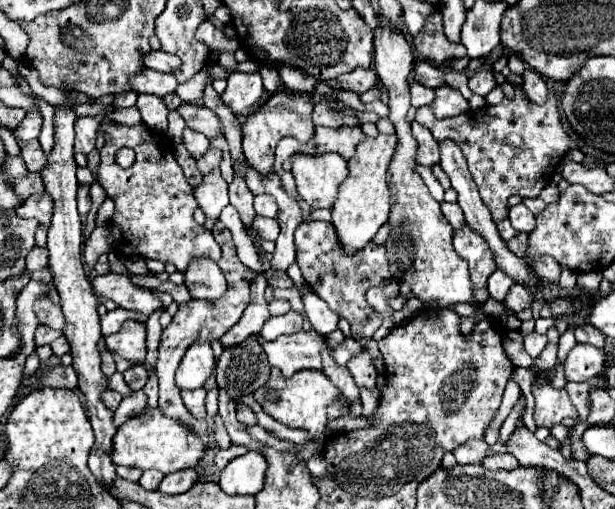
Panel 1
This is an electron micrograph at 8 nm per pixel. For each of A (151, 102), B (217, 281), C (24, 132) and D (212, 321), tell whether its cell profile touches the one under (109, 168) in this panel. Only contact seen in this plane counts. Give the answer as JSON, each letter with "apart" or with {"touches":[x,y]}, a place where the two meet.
{"A":{"touches":[152,129]},"B":{"touches":[200,257]},"C":"apart","D":{"touches":[218,244]}}

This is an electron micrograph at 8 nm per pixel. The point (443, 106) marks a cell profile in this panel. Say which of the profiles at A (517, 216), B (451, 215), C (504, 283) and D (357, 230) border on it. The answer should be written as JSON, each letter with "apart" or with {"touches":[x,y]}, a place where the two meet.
{"A":"apart","B":"apart","C":"apart","D":"apart"}

